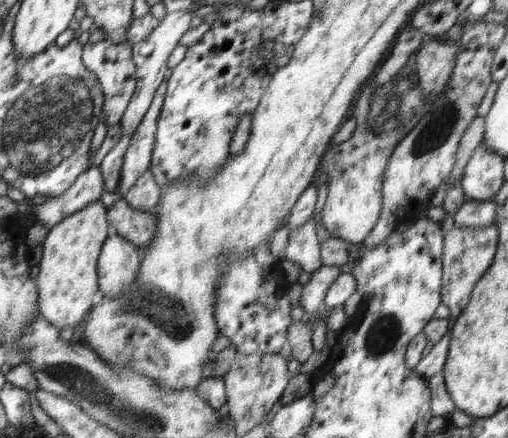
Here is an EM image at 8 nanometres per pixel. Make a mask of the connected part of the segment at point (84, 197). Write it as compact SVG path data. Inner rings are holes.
M97 166L88 167L59 197L48 198L42 204L35 205L33 214L38 217L39 223L43 223L43 227L47 225L51 230L64 218L100 200L103 193L104 178L101 170Z

